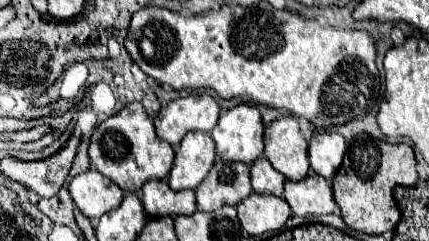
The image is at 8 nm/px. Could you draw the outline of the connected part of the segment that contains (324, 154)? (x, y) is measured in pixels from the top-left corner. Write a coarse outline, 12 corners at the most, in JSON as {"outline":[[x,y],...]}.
{"outline":[[315,132],[309,142],[313,172],[331,182],[345,140],[337,132]]}

